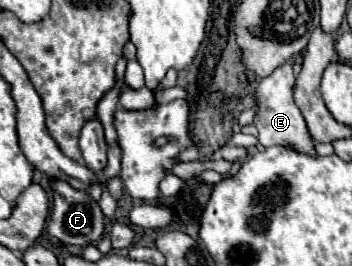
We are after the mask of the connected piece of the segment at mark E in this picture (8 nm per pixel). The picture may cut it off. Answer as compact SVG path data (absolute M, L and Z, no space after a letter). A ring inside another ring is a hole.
M282 64L278 66L270 76L266 76L260 86L258 86L258 104L260 104L260 112L256 116L256 128L258 128L258 142L262 146L292 146L296 152L300 154L306 154L306 156L312 156L316 158L318 152L316 152L316 142L314 138L310 136L308 132L308 126L304 122L304 116L302 112L298 110L298 106L294 104L294 98L292 98L292 86L296 82L296 76L294 76L294 70L292 70L292 64Z

